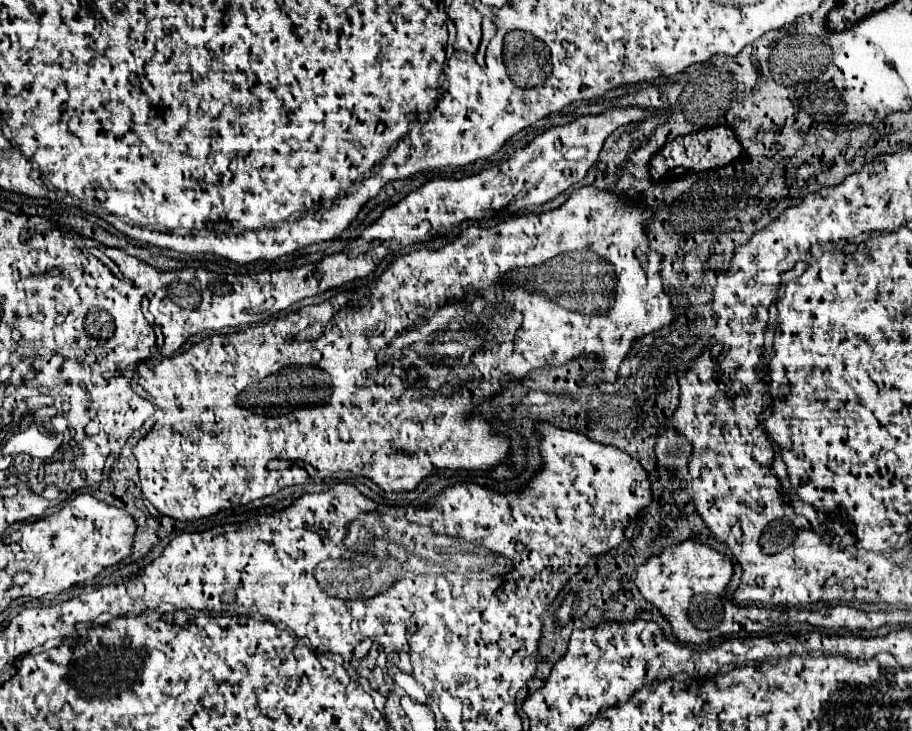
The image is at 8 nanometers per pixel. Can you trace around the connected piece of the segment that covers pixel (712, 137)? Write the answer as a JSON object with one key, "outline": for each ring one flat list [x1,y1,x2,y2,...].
{"outline":[[717,125,717,127,699,129,695,133,675,137,659,153,655,153,651,159,651,175,653,175,653,179,661,179,663,175,667,175,669,169,677,169,677,167,683,167,687,171,709,171,709,169,723,167,723,165,735,161,741,155,741,151,743,151,743,147,731,127]]}

